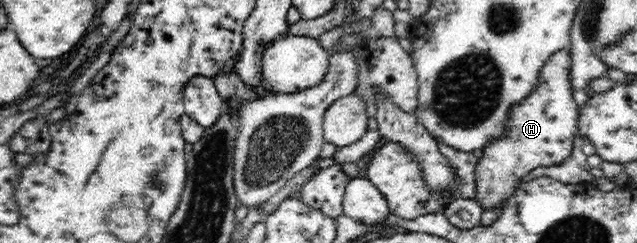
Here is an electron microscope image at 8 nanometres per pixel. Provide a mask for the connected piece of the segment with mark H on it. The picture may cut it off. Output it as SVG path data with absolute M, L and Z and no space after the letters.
M568 50L557 52L543 66L540 84L531 97L525 98L511 108L507 122L507 138L491 142L492 146L480 154L477 166L477 199L483 208L493 206L509 198L519 178L533 168L561 164L571 156L573 134L577 130L577 111L573 100L573 89L569 83L571 57Z

